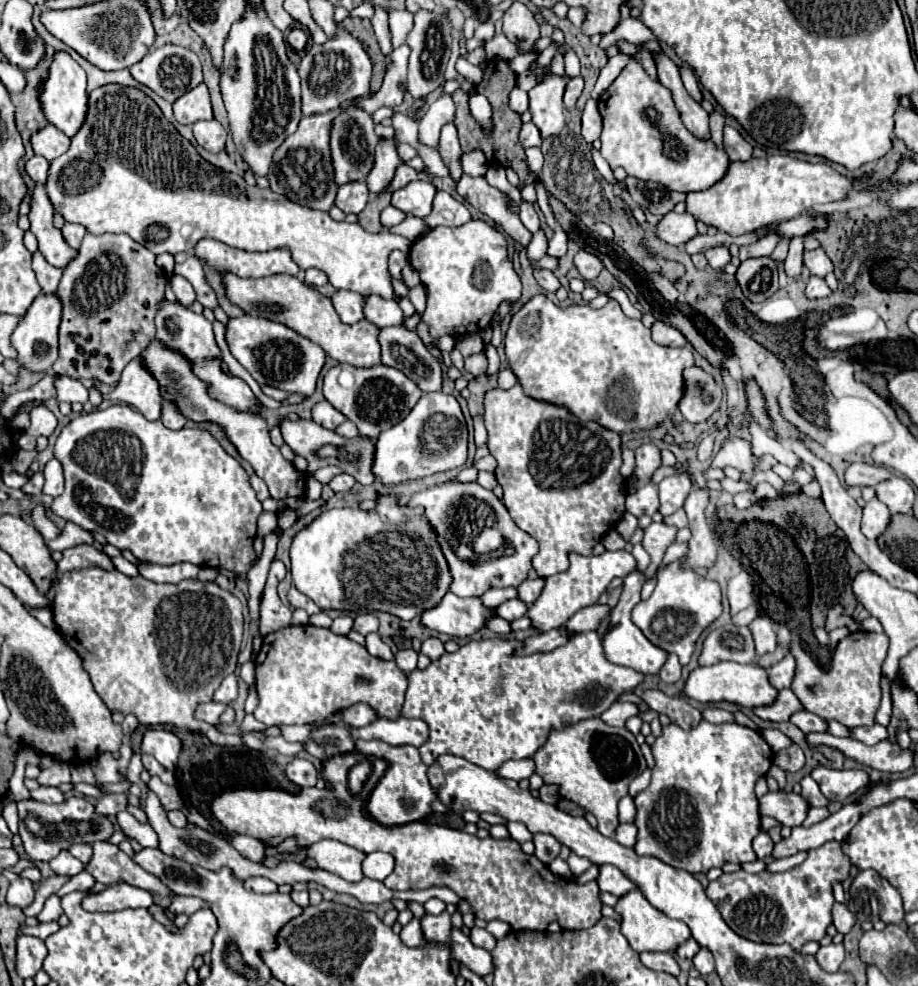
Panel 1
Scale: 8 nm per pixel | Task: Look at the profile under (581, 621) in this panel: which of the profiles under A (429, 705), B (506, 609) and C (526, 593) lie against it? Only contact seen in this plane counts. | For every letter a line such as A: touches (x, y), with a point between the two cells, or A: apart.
A: touches (586, 631)
B: apart
C: apart

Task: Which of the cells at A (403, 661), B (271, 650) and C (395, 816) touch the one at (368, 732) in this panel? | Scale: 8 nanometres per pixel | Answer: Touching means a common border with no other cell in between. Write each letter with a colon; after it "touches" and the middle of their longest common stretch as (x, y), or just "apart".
A: apart
B: touches (389, 719)
C: touches (388, 743)

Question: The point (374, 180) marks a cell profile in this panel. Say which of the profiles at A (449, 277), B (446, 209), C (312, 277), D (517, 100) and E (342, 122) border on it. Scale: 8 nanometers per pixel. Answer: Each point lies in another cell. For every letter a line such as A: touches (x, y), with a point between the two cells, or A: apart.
A: apart
B: apart
C: apart
D: apart
E: touches (374, 160)

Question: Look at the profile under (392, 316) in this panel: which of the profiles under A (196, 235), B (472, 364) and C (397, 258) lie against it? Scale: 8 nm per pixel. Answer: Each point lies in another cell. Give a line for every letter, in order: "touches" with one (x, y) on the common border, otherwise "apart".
A: touches (379, 295)
B: apart
C: apart

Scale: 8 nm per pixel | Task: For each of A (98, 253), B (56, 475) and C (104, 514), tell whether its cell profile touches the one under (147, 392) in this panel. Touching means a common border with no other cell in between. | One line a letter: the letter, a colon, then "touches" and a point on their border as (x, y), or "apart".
A: touches (124, 367)
B: apart
C: touches (142, 413)

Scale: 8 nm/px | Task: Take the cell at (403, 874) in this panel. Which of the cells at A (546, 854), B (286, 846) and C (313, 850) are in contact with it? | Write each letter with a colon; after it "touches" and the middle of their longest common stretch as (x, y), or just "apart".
A: touches (540, 860)
B: touches (283, 838)
C: touches (340, 842)

